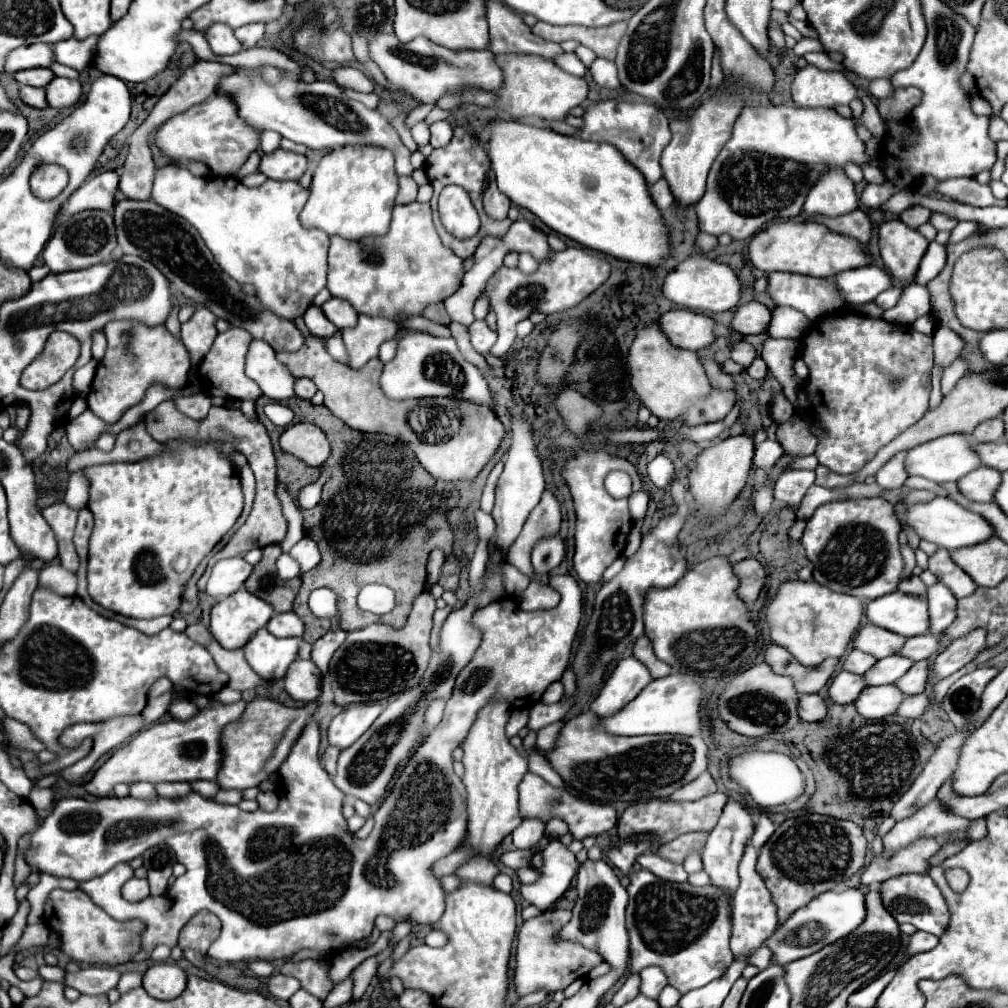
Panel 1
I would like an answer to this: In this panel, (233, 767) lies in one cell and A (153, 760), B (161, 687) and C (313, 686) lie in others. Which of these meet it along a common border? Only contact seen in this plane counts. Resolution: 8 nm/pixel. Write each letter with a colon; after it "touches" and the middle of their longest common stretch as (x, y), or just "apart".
A: touches (222, 741)
B: apart
C: touches (310, 701)

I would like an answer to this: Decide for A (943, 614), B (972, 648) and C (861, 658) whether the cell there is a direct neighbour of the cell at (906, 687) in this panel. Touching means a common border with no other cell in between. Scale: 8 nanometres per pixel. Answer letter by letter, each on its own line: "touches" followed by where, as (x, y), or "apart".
A: apart
B: touches (929, 669)
C: apart

